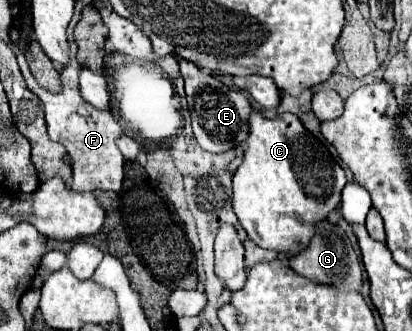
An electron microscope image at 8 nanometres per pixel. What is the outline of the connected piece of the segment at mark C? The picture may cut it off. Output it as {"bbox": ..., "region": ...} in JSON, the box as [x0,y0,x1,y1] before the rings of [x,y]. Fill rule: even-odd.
{"bbox":[233,111,345,255],"region":[[[259,111],[249,115],[249,137],[245,141],[243,161],[233,175],[233,209],[247,235],[259,247],[275,249],[279,255],[297,253],[305,247],[309,243],[307,239],[315,233],[315,223],[339,207],[345,181],[345,171],[333,161],[327,147],[311,135],[293,113],[281,113],[273,119],[263,117]]]}

